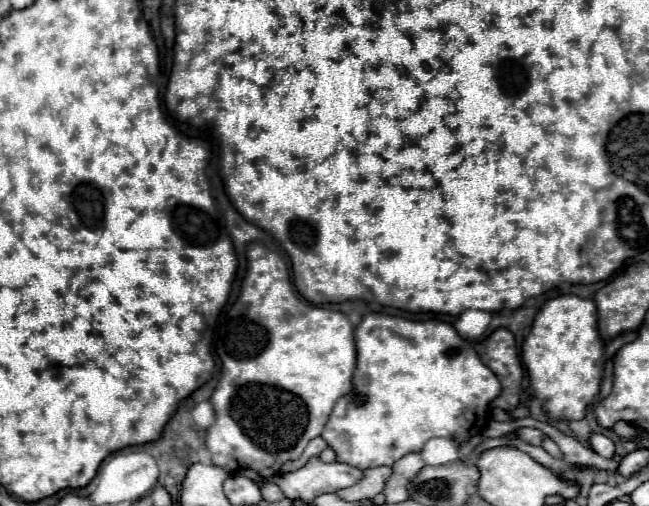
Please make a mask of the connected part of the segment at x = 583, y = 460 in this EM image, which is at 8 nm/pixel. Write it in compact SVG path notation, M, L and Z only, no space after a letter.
M519 419L517 425L531 425L531 427L539 427L547 437L551 437L559 449L563 451L563 459L569 461L569 463L581 463L581 465L591 465L591 467L597 467L601 471L615 471L619 467L619 461L615 459L605 459L601 455L597 455L593 449L581 445L575 437L569 437L569 435L563 435L559 429L547 425L547 423L539 423L535 419Z

